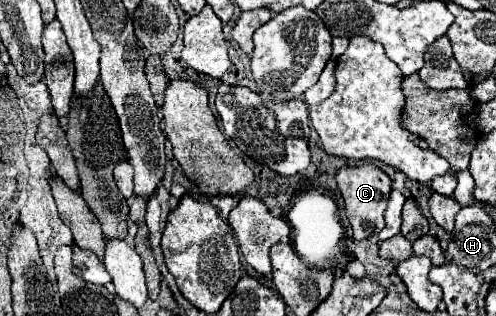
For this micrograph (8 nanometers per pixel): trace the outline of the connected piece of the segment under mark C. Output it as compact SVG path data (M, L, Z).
M359 164L355 168L345 166L337 172L337 186L345 200L345 212L347 212L349 224L353 228L353 238L363 240L363 238L375 236L385 226L383 214L385 214L385 208L389 202L391 178L373 164Z

